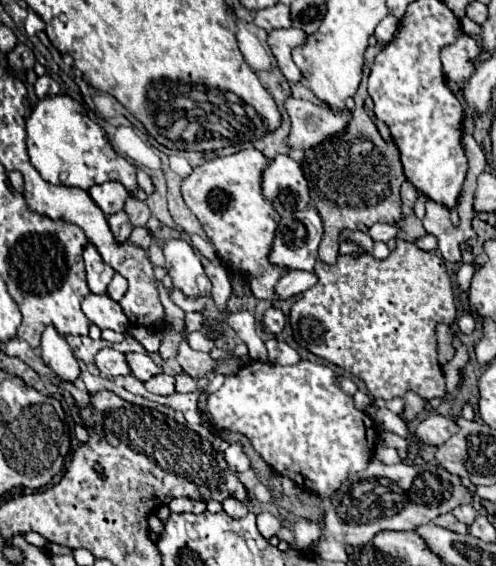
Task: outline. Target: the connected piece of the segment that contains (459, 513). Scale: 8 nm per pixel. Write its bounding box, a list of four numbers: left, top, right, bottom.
[453,505,477,525]

